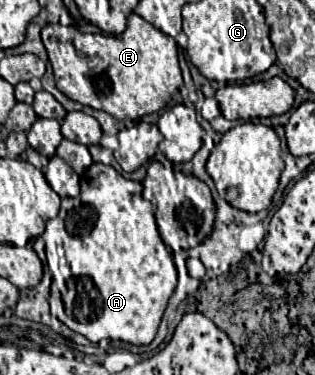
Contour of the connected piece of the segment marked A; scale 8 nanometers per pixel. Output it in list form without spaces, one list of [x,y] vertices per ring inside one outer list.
[[[93,163],[83,175],[81,175],[81,195],[79,195],[79,203],[77,199],[63,199],[63,205],[61,205],[61,211],[55,219],[47,221],[45,225],[45,233],[43,233],[43,239],[45,239],[45,253],[47,253],[47,265],[49,265],[49,271],[53,275],[53,283],[55,287],[59,289],[61,293],[61,301],[63,301],[63,311],[65,311],[65,319],[63,323],[73,329],[75,333],[81,333],[85,335],[89,341],[97,343],[101,339],[119,339],[119,341],[127,341],[127,343],[133,343],[133,345],[149,345],[157,333],[157,327],[161,323],[161,317],[163,317],[163,311],[167,307],[167,301],[173,293],[177,285],[177,269],[175,263],[173,263],[173,257],[169,255],[165,243],[161,241],[159,237],[159,231],[157,231],[157,223],[155,223],[155,207],[143,199],[143,185],[137,183],[137,181],[131,181],[131,179],[125,179],[123,175],[119,175],[111,165],[103,165],[103,163]]]

